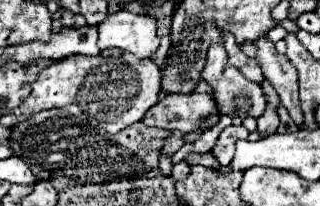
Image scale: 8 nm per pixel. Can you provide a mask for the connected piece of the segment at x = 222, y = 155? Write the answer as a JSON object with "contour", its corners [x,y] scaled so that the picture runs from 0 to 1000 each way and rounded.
{"contour":[[[719,607],[719,617],[706,617],[688,646],[675,704],[663,714],[663,752],[675,762],[675,782],[688,801],[700,801],[700,811],[719,801],[719,782],[731,762],[731,694],[738,694],[738,675],[775,675],[775,636],[769,636],[763,607],[750,607],[750,617]]]}

